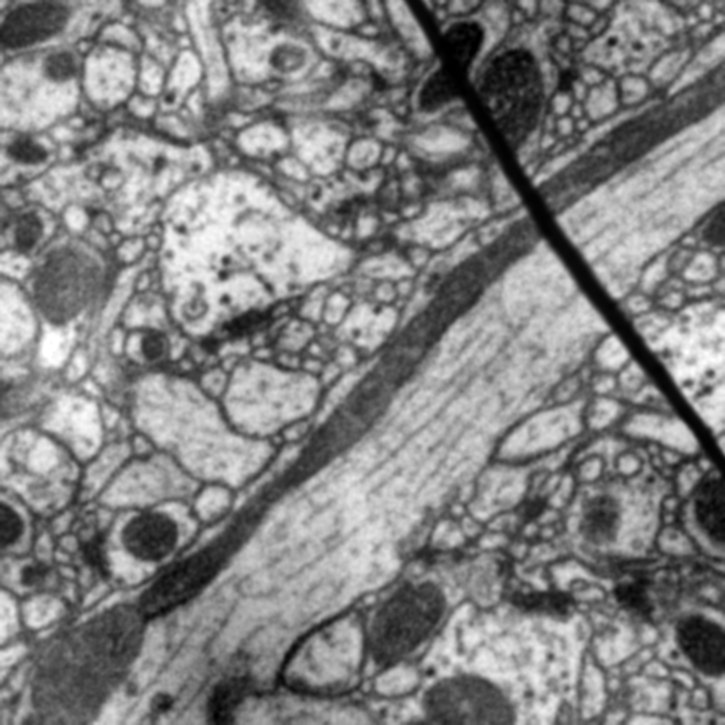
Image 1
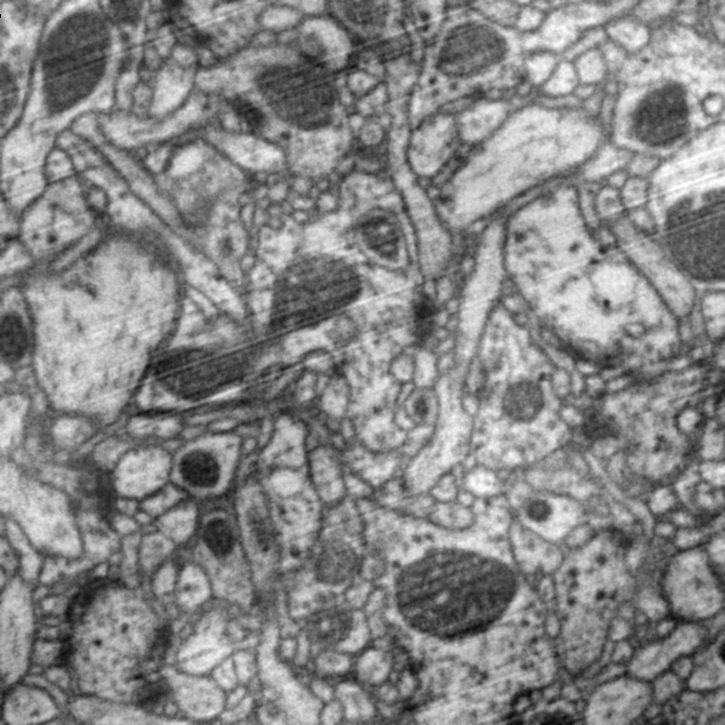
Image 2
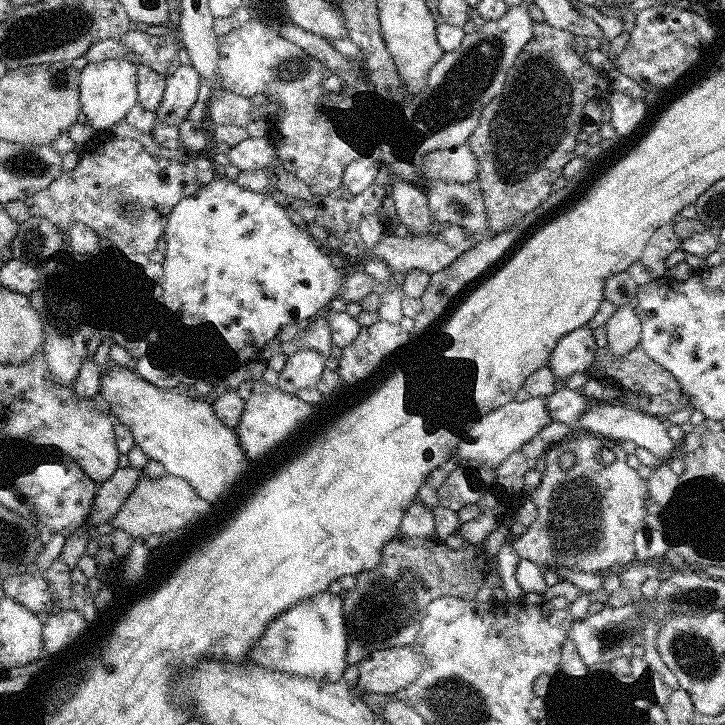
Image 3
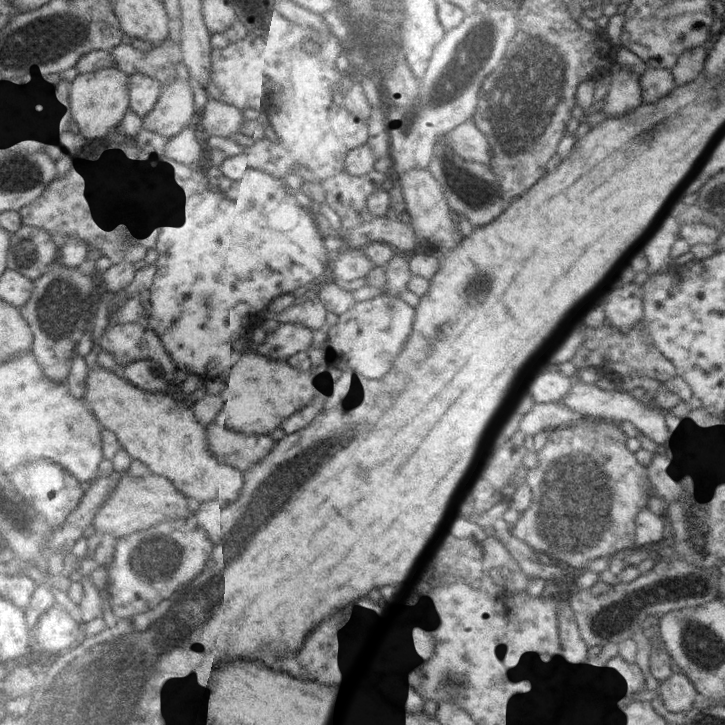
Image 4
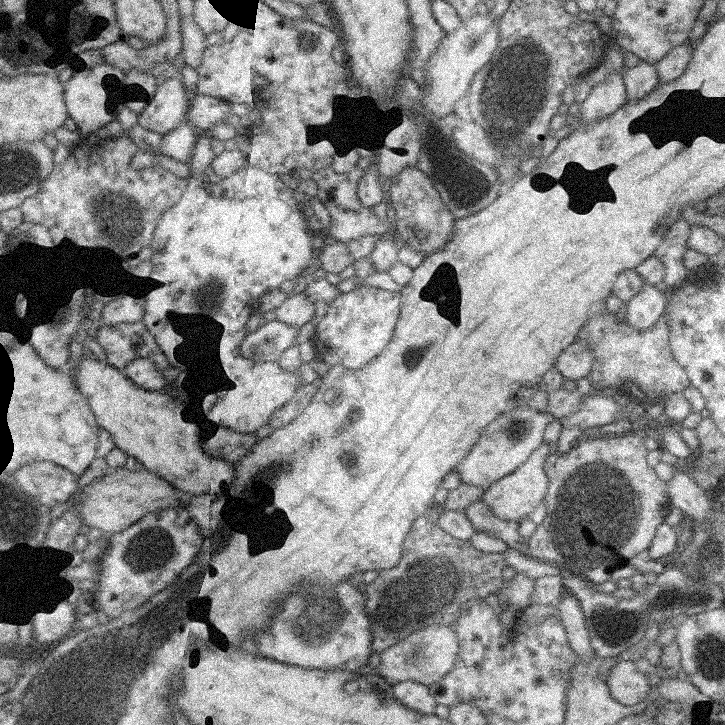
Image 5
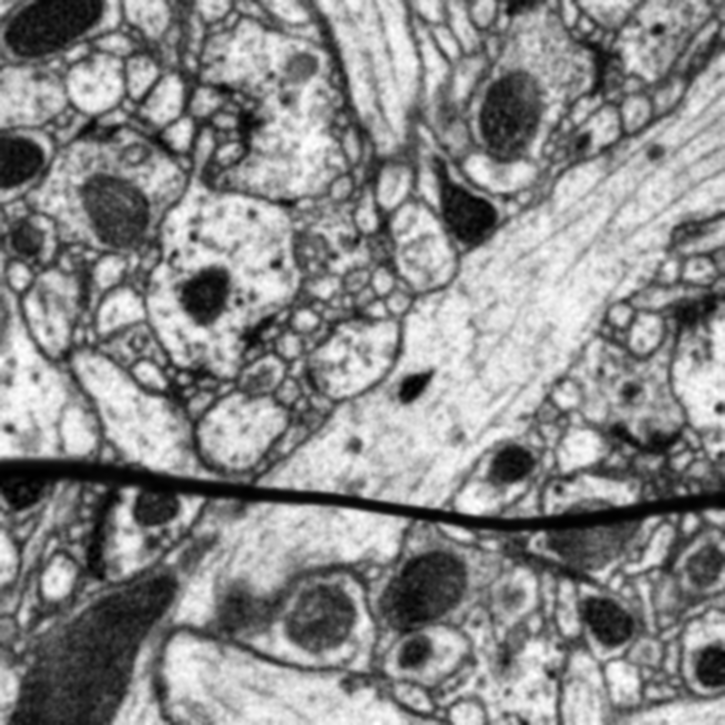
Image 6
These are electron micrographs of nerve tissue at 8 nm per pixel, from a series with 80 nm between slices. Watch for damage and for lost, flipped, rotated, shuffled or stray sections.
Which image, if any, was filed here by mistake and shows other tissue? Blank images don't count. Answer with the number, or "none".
2

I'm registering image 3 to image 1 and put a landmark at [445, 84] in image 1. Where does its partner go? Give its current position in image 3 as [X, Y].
[436, 106]

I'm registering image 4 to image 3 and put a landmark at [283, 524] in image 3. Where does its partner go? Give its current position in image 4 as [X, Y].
[325, 542]

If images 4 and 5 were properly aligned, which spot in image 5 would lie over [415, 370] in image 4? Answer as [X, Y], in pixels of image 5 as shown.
[397, 358]

